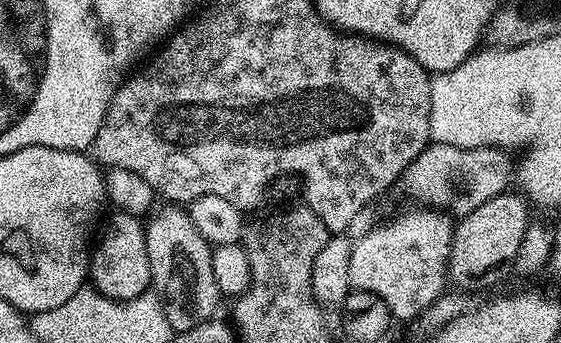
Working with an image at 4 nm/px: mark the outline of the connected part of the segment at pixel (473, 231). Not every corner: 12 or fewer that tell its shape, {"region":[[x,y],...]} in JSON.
{"region":[[506,191],[460,218],[448,280],[510,276],[530,202]]}

